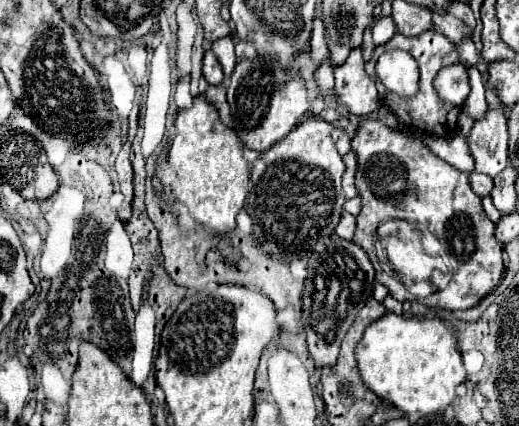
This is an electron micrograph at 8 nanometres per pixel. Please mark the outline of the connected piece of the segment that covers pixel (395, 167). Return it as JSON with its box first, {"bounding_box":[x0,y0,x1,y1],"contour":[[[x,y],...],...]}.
{"bounding_box":[351,118,503,310],"contour":[[[373,118],[361,120],[351,144],[359,160],[355,184],[363,200],[353,242],[371,258],[377,272],[377,282],[387,286],[393,298],[413,300],[411,294],[405,294],[405,286],[401,282],[389,282],[389,272],[377,260],[373,246],[377,226],[389,220],[389,204],[401,204],[403,218],[427,226],[429,232],[441,240],[451,260],[451,282],[443,290],[427,296],[425,304],[445,310],[467,310],[477,306],[491,290],[497,288],[503,278],[503,244],[493,238],[495,224],[487,218],[481,198],[471,190],[469,174],[429,152],[419,138],[405,136],[401,130],[387,128],[383,122]]]}

